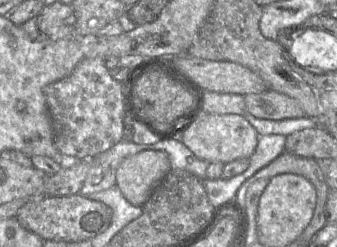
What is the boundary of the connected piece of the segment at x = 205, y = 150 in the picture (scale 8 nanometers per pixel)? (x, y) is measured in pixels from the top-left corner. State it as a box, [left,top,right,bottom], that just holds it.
[180,114,259,163]

